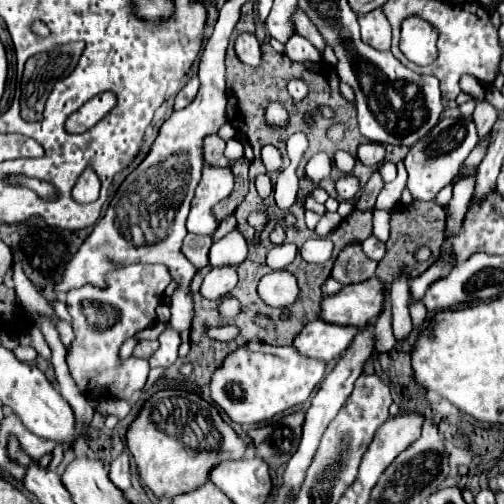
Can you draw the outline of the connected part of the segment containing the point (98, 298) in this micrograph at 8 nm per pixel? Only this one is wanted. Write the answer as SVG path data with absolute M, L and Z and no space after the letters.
M115 264L115 270L105 276L105 284L107 284L105 288L87 284L87 286L67 292L67 310L73 318L71 326L75 332L75 338L67 350L67 366L69 366L69 374L73 376L77 388L85 396L107 390L109 394L117 398L129 400L135 392L143 390L147 374L149 374L148 360L133 356L127 360L121 360L119 348L129 336L135 336L139 330L151 326L157 320L155 308L163 302L163 292L169 282L171 282L171 274L163 264Z

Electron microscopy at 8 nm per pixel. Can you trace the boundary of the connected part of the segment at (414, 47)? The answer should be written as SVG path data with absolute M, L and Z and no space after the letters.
M409 16L401 22L401 52L419 64L429 66L437 58L437 36L435 26L419 16Z

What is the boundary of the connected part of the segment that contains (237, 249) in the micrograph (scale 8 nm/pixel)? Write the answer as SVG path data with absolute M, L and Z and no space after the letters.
M233 230L211 246L208 257L211 267L237 266L247 258L247 242L239 230Z

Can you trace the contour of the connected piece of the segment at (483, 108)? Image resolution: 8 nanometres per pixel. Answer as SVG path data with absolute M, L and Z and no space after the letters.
M477 100L475 102L475 112L473 112L473 122L477 126L479 140L485 140L497 120L497 108L487 102L487 100Z

